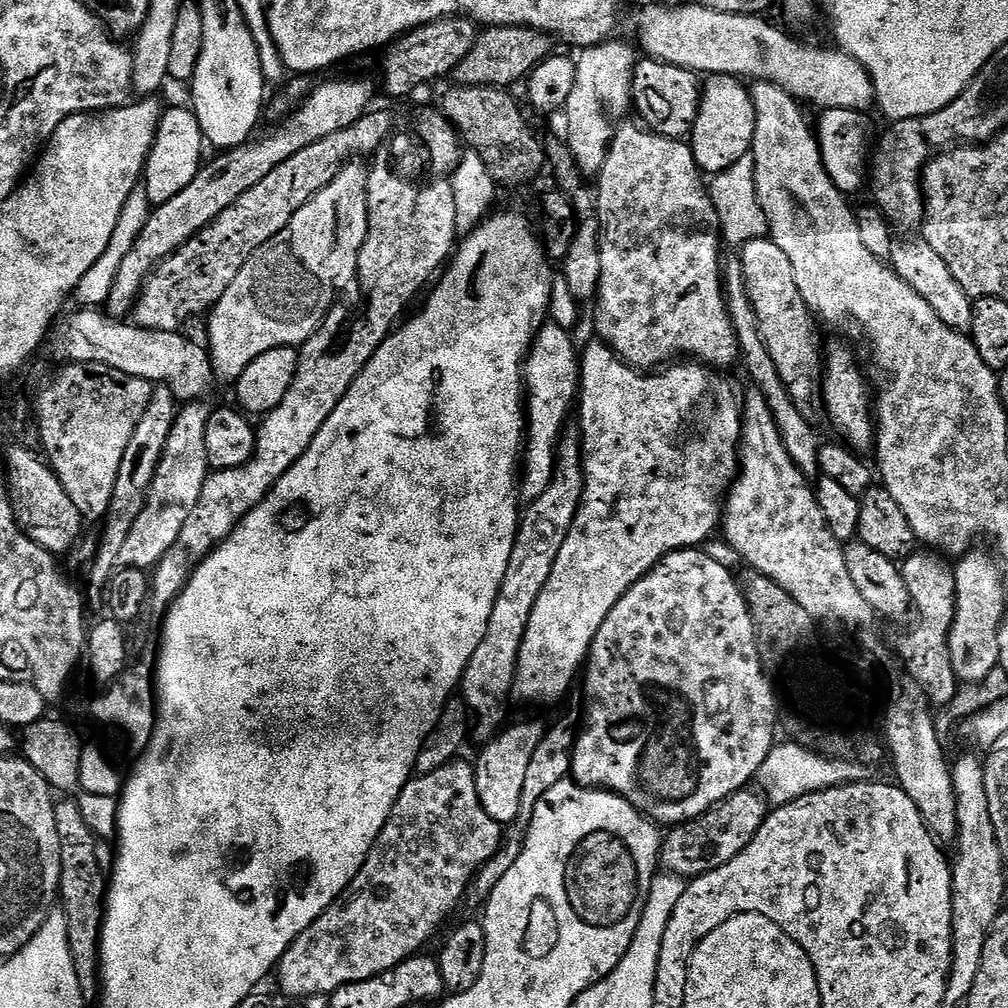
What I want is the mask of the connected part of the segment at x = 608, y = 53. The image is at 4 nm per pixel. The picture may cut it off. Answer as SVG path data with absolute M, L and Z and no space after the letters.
M609 38L603 44L585 48L575 57L574 90L570 90L570 98L562 109L568 149L574 154L577 168L588 178L599 177L618 127L617 122L623 121L627 112L633 111L632 87L638 52L626 41L616 39Z

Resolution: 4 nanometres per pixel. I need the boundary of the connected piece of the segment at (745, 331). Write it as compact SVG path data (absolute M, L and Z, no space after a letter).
M732 258L732 261L725 263L722 268L722 279L724 281L724 295L728 301L728 313L736 327L736 337L740 343L740 352L742 355L742 364L748 367L748 372L756 382L755 387L761 396L766 398L770 410L774 414L774 422L782 434L782 442L790 454L790 458L798 467L805 477L812 478L817 475L820 463L818 454L820 453L821 441L816 440L812 433L813 425L802 418L798 406L786 394L786 386L782 378L778 378L778 366L774 366L774 358L770 358L770 350L766 350L766 342L762 342L762 334L759 330L758 318L754 312L754 306L748 297L746 282L742 274L742 266L739 259Z

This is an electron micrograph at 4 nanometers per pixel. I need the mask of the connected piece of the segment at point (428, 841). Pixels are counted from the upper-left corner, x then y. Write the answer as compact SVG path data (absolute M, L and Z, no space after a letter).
M457 758L451 760L446 766L438 766L438 770L430 770L430 774L425 776L413 775L408 785L402 790L398 802L394 802L394 810L390 814L386 826L382 826L382 834L378 834L362 870L358 870L358 874L349 882L344 893L288 947L286 954L280 959L274 976L275 979L280 979L281 990L288 996L309 998L314 995L322 995L327 997L350 982L362 982L366 978L374 978L378 974L398 966L402 961L409 960L412 956L417 955L423 949L420 947L443 926L444 919L459 906L460 900L462 904L462 901L467 897L469 888L472 887L472 880L476 876L476 871L487 860L494 858L494 854L500 848L501 839L502 825L494 822L494 818L490 818L490 814L486 814L486 810L482 810L482 802L478 798L478 786L476 785L476 770L469 761L467 764L464 758Z

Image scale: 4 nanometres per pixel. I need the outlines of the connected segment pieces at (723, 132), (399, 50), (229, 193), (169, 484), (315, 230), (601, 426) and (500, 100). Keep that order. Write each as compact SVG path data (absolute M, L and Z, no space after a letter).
M711 75L701 89L699 114L692 127L690 143L696 164L707 175L713 176L728 169L751 151L756 115L751 93L740 83L734 76Z
M447 16L445 20L435 20L413 28L383 49L385 90L392 96L408 96L415 88L420 88L447 72L448 75L455 73L462 58L470 54L477 35L477 25L462 16Z
M324 80L315 88L316 85L303 97L304 105L285 124L278 125L269 136L257 135L249 139L247 144L216 154L209 164L207 161L185 183L178 194L170 198L170 202L153 207L146 226L142 226L142 234L138 234L138 242L134 242L130 254L126 254L122 261L118 278L114 278L114 286L106 305L107 315L113 318L127 317L127 312L129 315L135 309L140 288L161 260L190 242L190 238L214 222L214 218L218 218L226 206L234 206L234 202L238 202L246 190L258 186L258 182L262 182L262 178L266 178L274 166L282 166L286 158L298 154L298 150L306 150L306 146L314 146L314 142L322 142L322 138L329 134L346 130L346 126L354 126L354 122L358 122L358 118L362 118L373 107L372 95L376 92L375 86L368 80Z
M188 402L177 411L174 430L170 430L166 450L148 491L146 506L142 514L138 514L138 519L122 546L120 564L123 567L155 569L166 550L178 542L178 534L182 534L182 525L186 518L190 518L190 510L194 510L198 498L202 498L202 486L210 471L206 458L206 422L212 411L204 402Z
M353 162L345 166L338 174L338 178L334 178L334 182L330 182L330 186L326 186L326 190L314 194L314 198L310 198L310 202L306 202L306 206L302 206L297 210L294 214L294 218L290 218L290 226L286 226L286 230L282 230L282 234L274 234L274 238L270 238L270 242L266 242L261 248L254 250L254 254L248 259L246 266L242 266L242 270L238 270L238 278L234 278L234 282L230 282L230 290L226 290L226 294L222 294L220 301L210 309L210 315L207 317L207 320L209 320L208 340L206 339L206 344L210 349L212 371L217 381L239 381L240 375L242 375L259 356L265 356L267 352L275 348L296 348L301 344L305 344L307 340L320 329L321 324L329 319L328 311L331 310L332 303L336 300L336 291L356 280L358 254L362 250L362 242L366 242L366 234L368 233L369 169L367 167L363 168L360 164L363 163Z
M592 338L585 348L578 356L580 362L580 390L578 393L578 412L580 408L580 421L578 427L580 429L580 436L584 440L584 493L582 494L582 502L578 514L574 518L574 526L570 526L570 534L566 538L566 542L562 542L562 551L558 554L558 562L554 562L554 570L550 570L550 579L547 580L546 586L542 590L542 594L538 594L538 602L534 602L534 614L530 614L530 622L526 626L526 638L522 638L522 650L518 650L518 666L516 667L516 686L514 689L515 695L521 696L524 700L529 700L532 704L552 704L555 700L560 700L572 688L572 683L577 683L578 677L581 675L582 669L585 667L588 651L594 642L594 638L598 634L598 630L602 626L602 622L606 622L606 614L610 614L610 610L618 601L626 594L626 590L630 590L630 586L636 583L645 576L655 564L660 561L663 556L669 556L672 552L677 552L683 548L694 548L703 545L703 540L711 534L712 531L717 531L718 525L722 520L722 501L727 497L729 488L735 482L738 475L738 453L740 451L740 442L742 433L744 431L744 400L742 399L742 392L735 388L730 381L727 380L723 371L708 367L707 364L699 362L676 362L671 366L665 367L663 370L653 371L651 374L645 374L643 371L637 370L631 364L624 363L603 340L599 338Z
M455 82L444 92L442 111L453 128L460 133L460 139L471 151L477 152L486 162L497 185L524 184L546 168L546 148L532 133L526 117L520 113L513 94L506 88L490 86L466 86Z

